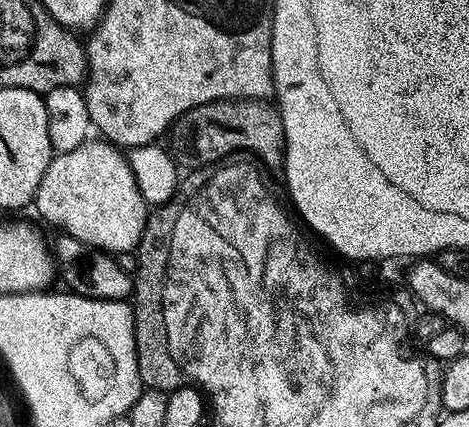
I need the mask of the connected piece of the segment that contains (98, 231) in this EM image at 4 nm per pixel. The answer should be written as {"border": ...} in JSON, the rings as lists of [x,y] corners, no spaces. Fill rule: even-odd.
{"border":[[[109,141],[92,142],[55,154],[34,194],[34,203],[52,226],[59,227],[59,232],[107,253],[133,252],[144,233],[148,214],[143,188],[119,148]]]}

